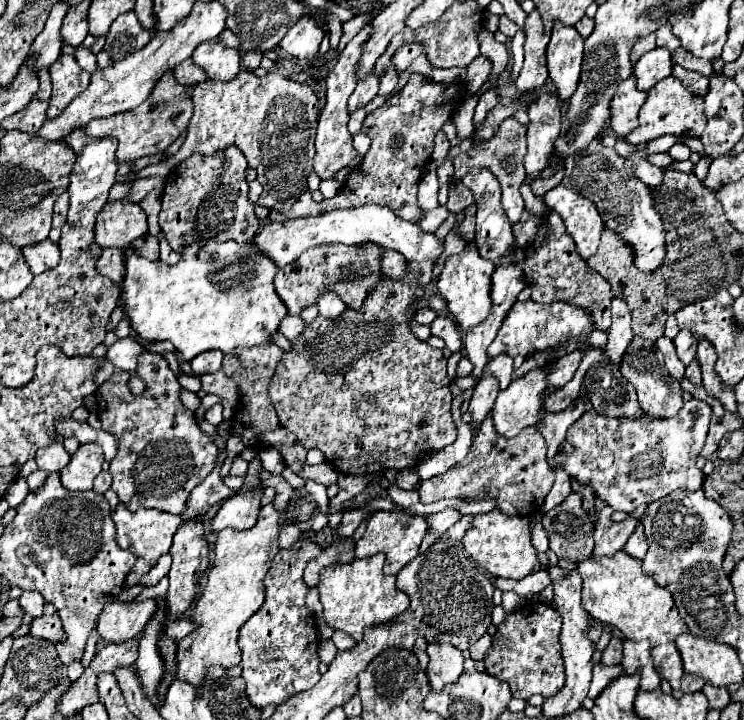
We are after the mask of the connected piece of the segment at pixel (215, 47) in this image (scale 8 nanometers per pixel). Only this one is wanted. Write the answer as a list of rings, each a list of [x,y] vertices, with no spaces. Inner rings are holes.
[[[218,39],[200,43],[192,53],[192,61],[206,69],[214,81],[230,81],[240,71],[240,53],[224,47]]]

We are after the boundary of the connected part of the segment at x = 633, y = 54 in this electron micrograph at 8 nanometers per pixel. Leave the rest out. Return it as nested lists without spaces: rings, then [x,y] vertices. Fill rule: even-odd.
[[[654,33],[648,35],[648,37],[644,37],[644,39],[640,39],[640,41],[632,47],[632,51],[630,51],[630,61],[632,61],[632,65],[636,65],[636,61],[638,61],[644,53],[652,51],[654,47],[656,47],[656,35],[654,35]]]

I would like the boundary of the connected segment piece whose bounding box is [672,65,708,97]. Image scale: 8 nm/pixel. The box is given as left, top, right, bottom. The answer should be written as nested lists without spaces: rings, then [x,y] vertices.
[[[680,65],[674,67],[672,75],[674,75],[676,79],[680,79],[680,81],[684,83],[684,87],[686,87],[688,91],[692,91],[692,93],[698,93],[700,97],[704,97],[704,95],[708,93],[708,77],[696,73],[696,71],[688,71],[688,69],[680,67]]]

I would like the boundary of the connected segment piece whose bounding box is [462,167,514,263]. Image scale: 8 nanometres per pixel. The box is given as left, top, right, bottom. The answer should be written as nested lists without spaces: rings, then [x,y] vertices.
[[[472,169],[466,173],[466,177],[462,179],[462,183],[474,193],[474,203],[478,207],[476,211],[476,245],[478,251],[484,259],[490,259],[496,263],[496,259],[500,259],[508,247],[512,245],[512,229],[510,229],[510,221],[500,205],[500,183],[498,179],[488,171],[488,169]]]

